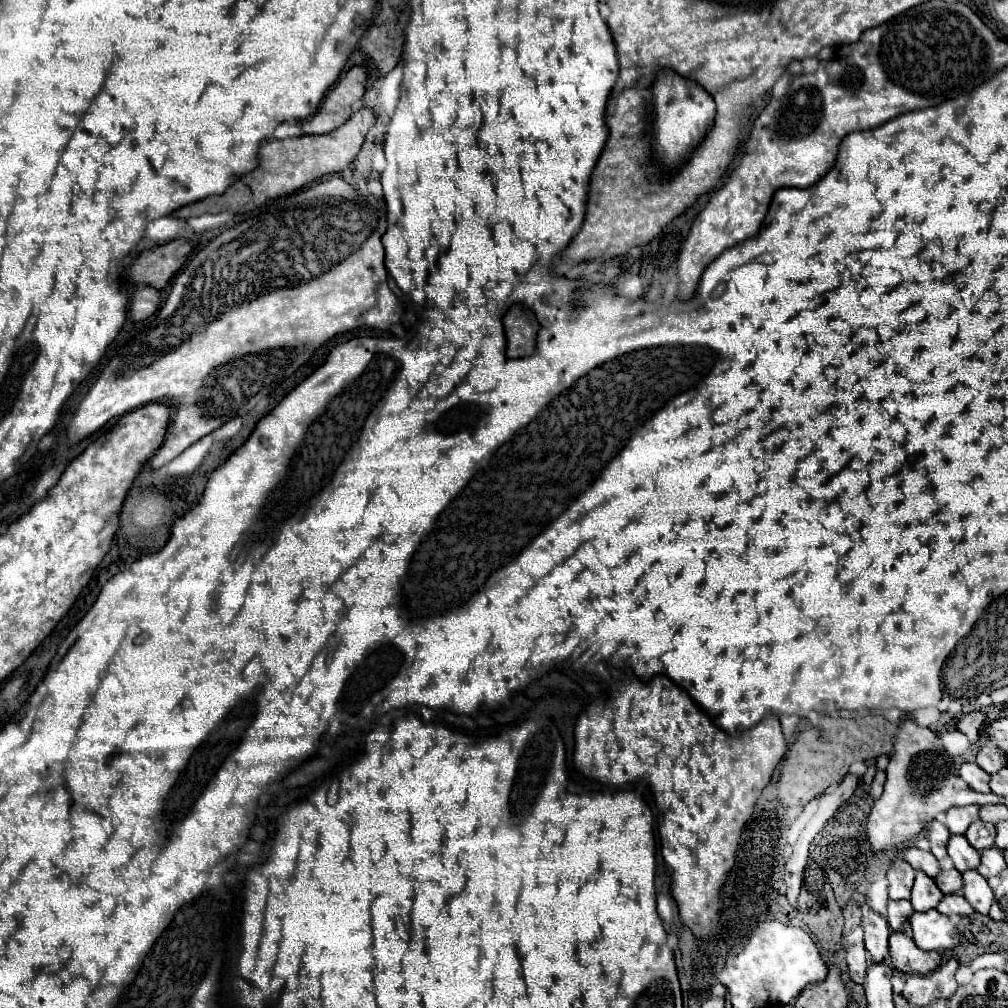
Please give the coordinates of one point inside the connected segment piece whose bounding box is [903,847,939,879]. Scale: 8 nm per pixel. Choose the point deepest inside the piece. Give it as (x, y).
(923, 860)

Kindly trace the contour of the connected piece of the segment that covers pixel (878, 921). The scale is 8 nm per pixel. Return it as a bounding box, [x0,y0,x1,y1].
[863,909,889,961]

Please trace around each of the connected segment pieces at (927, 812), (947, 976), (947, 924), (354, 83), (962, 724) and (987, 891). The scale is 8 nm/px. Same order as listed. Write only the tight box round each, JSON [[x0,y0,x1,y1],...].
[[867,719,1005,851],[903,957,959,1005],[911,909,959,951],[301,65,367,135],[957,713,985,743],[961,871,993,915]]

